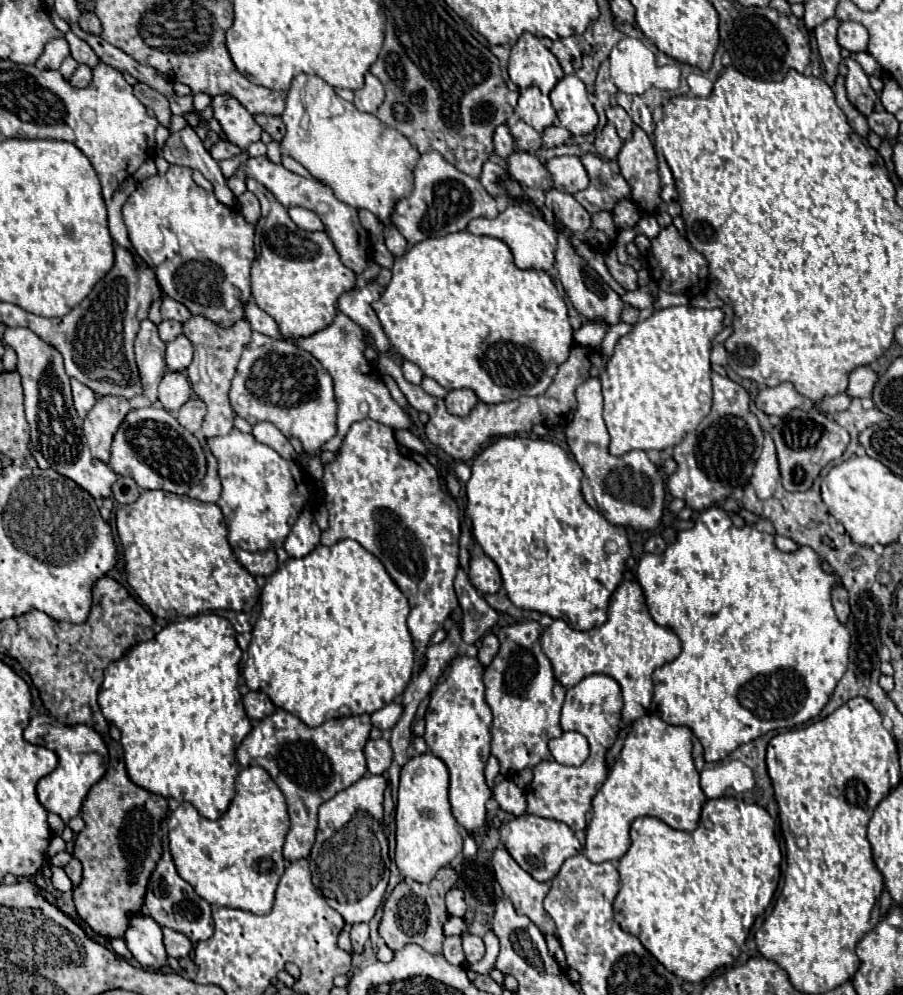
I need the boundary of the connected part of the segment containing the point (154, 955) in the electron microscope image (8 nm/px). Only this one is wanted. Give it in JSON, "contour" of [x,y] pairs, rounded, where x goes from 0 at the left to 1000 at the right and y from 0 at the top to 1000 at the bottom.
{"contour":[[[148,920],[140,936],[140,950],[148,964],[162,974],[179,974],[184,970],[184,954],[177,930],[164,920]]]}

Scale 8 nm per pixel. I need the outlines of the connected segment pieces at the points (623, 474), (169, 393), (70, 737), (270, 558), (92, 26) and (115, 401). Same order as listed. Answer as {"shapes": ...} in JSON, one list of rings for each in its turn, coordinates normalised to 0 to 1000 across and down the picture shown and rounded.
{"shapes":[[[[653,379],[638,391],[640,411],[627,429],[627,441],[633,457],[647,473],[645,497],[653,510],[664,514],[678,528],[698,528],[707,534],[729,532],[738,508],[738,489],[729,469],[713,453],[698,453],[691,459],[673,455],[673,433],[667,421],[664,379]]],[[[184,373],[175,389],[175,401],[184,413],[197,413],[213,397],[210,383],[204,375]]],[[[42,719],[33,723],[31,733],[27,735],[27,743],[33,747],[49,749],[64,759],[64,771],[47,781],[40,789],[42,805],[51,815],[58,815],[69,821],[69,825],[78,825],[89,817],[91,805],[95,803],[102,789],[106,789],[122,770],[118,750],[113,741],[97,729],[66,729],[55,719]]],[[[259,552],[259,558],[279,578],[295,578],[297,580],[308,572],[303,554],[277,556],[277,554],[270,554],[270,552]]],[[[93,13],[89,17],[89,29],[95,33],[102,33],[102,35],[111,35],[111,31],[113,31],[111,19],[104,13]]],[[[120,397],[120,399],[109,399],[104,409],[95,415],[91,431],[104,461],[120,465],[124,439],[142,413],[144,413],[144,403],[140,399]]]]}

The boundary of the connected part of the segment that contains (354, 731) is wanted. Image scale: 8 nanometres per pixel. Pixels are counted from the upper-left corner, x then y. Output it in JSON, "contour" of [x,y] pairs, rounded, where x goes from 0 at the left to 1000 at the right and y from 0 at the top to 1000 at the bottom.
{"contour":[[[306,713],[301,721],[286,725],[264,751],[261,763],[265,769],[268,772],[278,769],[292,771],[317,801],[321,815],[321,835],[315,847],[317,865],[343,859],[352,831],[352,811],[405,779],[403,749],[410,733],[410,719],[377,721],[352,731],[341,731],[328,719]]]}

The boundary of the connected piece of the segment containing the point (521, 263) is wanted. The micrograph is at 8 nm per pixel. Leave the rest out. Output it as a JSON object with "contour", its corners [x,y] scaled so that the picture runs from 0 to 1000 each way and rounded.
{"contour":[[[576,206],[560,208],[551,218],[547,220],[523,220],[516,228],[523,236],[540,236],[556,240],[569,256],[569,262],[576,270],[602,270],[607,272],[614,266],[614,252],[616,252],[616,232],[598,218],[591,218],[585,210]]]}

